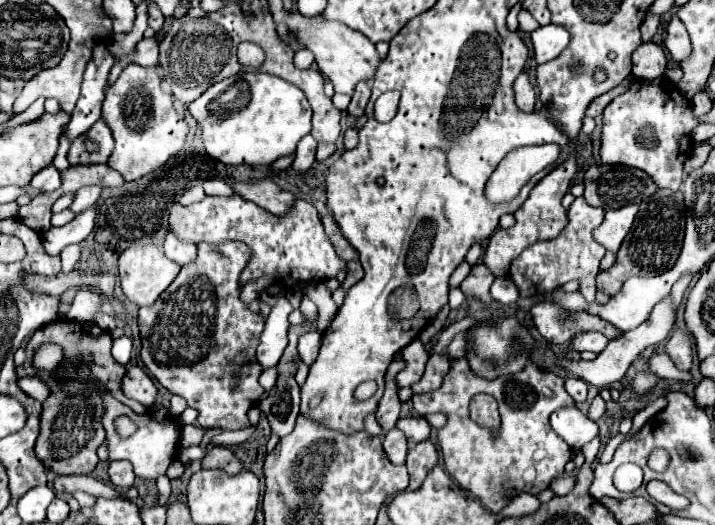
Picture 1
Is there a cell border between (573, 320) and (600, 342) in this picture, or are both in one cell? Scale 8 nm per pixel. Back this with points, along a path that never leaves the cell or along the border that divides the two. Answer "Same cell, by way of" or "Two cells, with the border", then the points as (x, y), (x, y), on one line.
Two cells, with the border (570, 343), (576, 335), (588, 331), (599, 331), (600, 333), (602, 333), (602, 335), (605, 335), (609, 340)

